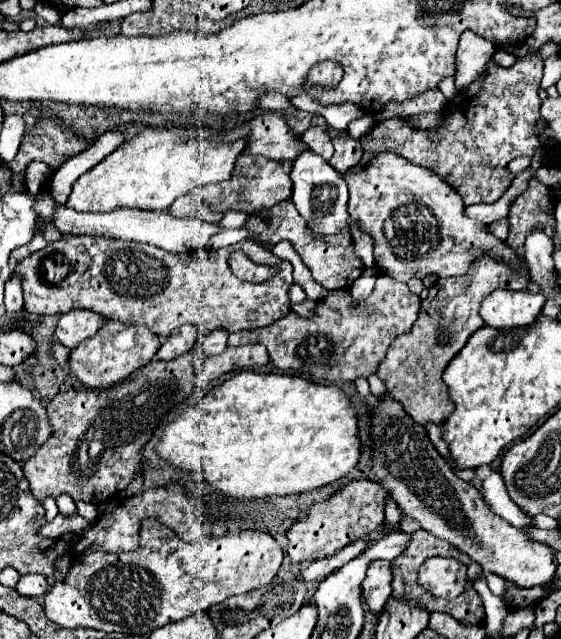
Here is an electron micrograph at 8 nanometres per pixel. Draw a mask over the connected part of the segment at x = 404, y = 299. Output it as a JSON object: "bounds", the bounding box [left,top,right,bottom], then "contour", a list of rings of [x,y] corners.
{"bounds":[228,274,420,382],"contour":[[[380,274],[372,294],[356,308],[350,308],[350,294],[326,296],[318,300],[316,316],[302,318],[296,312],[288,312],[284,318],[258,330],[234,332],[228,338],[230,346],[248,342],[260,342],[268,348],[270,362],[286,372],[298,372],[316,382],[352,382],[356,378],[368,378],[386,358],[386,352],[396,336],[410,332],[420,312],[420,296],[412,294],[406,284]]]}

